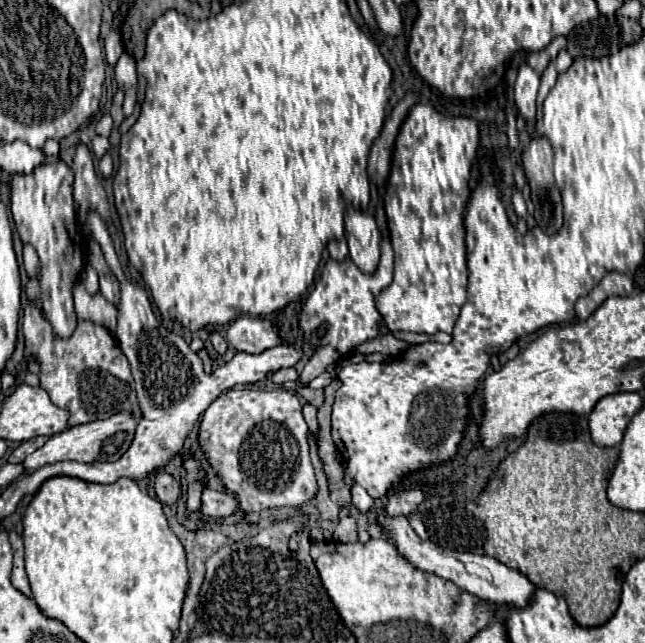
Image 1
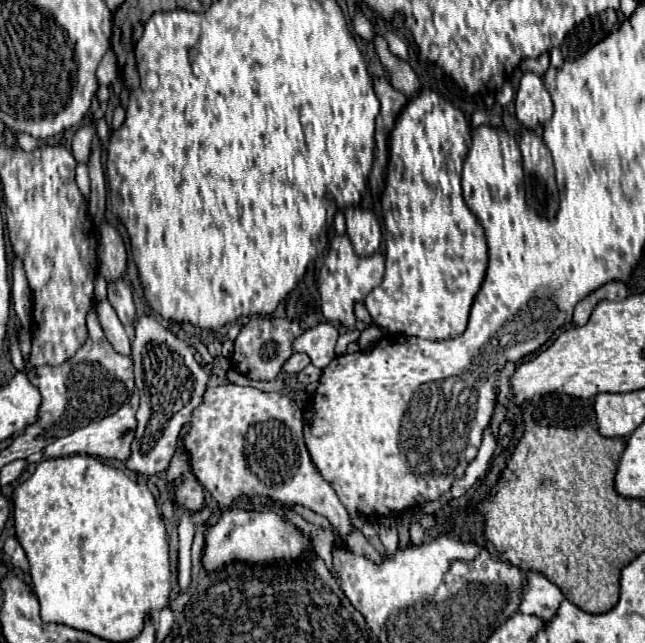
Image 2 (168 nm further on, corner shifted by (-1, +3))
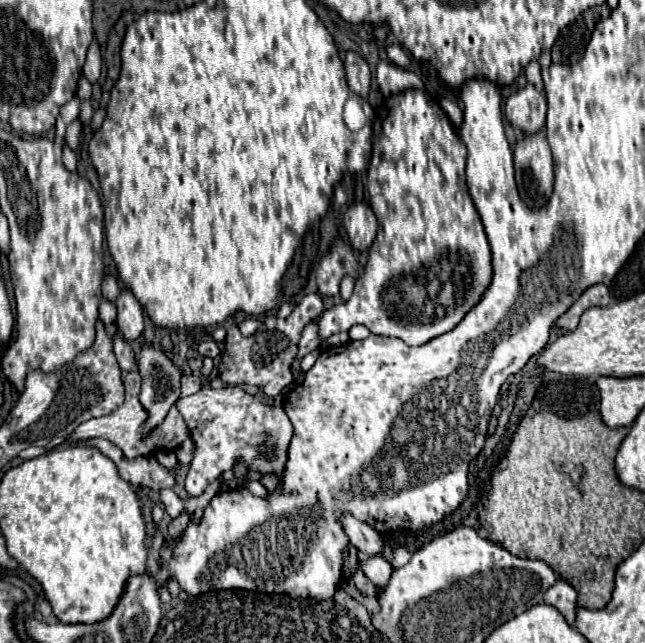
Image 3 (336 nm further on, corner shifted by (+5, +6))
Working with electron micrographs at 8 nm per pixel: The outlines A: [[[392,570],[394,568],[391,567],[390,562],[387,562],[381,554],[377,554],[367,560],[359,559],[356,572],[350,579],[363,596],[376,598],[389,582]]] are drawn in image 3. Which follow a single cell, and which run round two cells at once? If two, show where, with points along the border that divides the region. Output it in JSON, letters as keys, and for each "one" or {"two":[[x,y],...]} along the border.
{"A":{"two":[[357,569],[374,585],[378,592]]}}

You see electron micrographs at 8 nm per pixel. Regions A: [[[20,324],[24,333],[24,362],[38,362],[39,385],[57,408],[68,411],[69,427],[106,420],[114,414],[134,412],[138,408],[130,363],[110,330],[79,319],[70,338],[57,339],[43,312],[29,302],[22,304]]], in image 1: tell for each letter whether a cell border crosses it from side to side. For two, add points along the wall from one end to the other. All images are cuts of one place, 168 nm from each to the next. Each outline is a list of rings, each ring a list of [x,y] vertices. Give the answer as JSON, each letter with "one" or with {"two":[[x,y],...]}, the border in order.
{"A":"one"}

